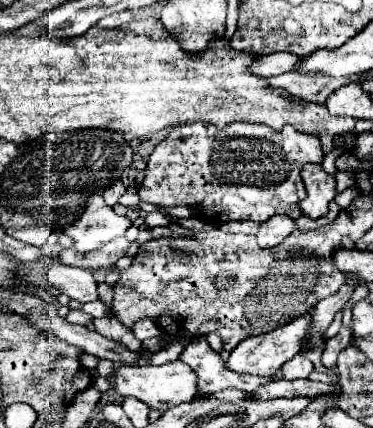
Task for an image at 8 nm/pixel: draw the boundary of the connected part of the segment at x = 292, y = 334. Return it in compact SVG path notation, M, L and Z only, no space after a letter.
M312 310L304 312L298 320L290 320L290 324L284 324L282 328L276 328L274 332L266 332L266 334L258 334L258 336L248 336L244 338L232 352L228 358L228 368L234 372L242 372L242 374L258 374L258 376L272 376L284 362L292 360L306 344L308 334L312 330Z

